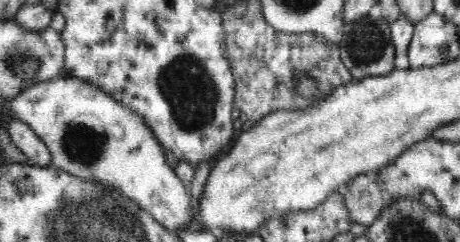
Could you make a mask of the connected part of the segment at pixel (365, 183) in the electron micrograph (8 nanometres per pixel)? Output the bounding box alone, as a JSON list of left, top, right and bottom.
[343,171,391,226]

